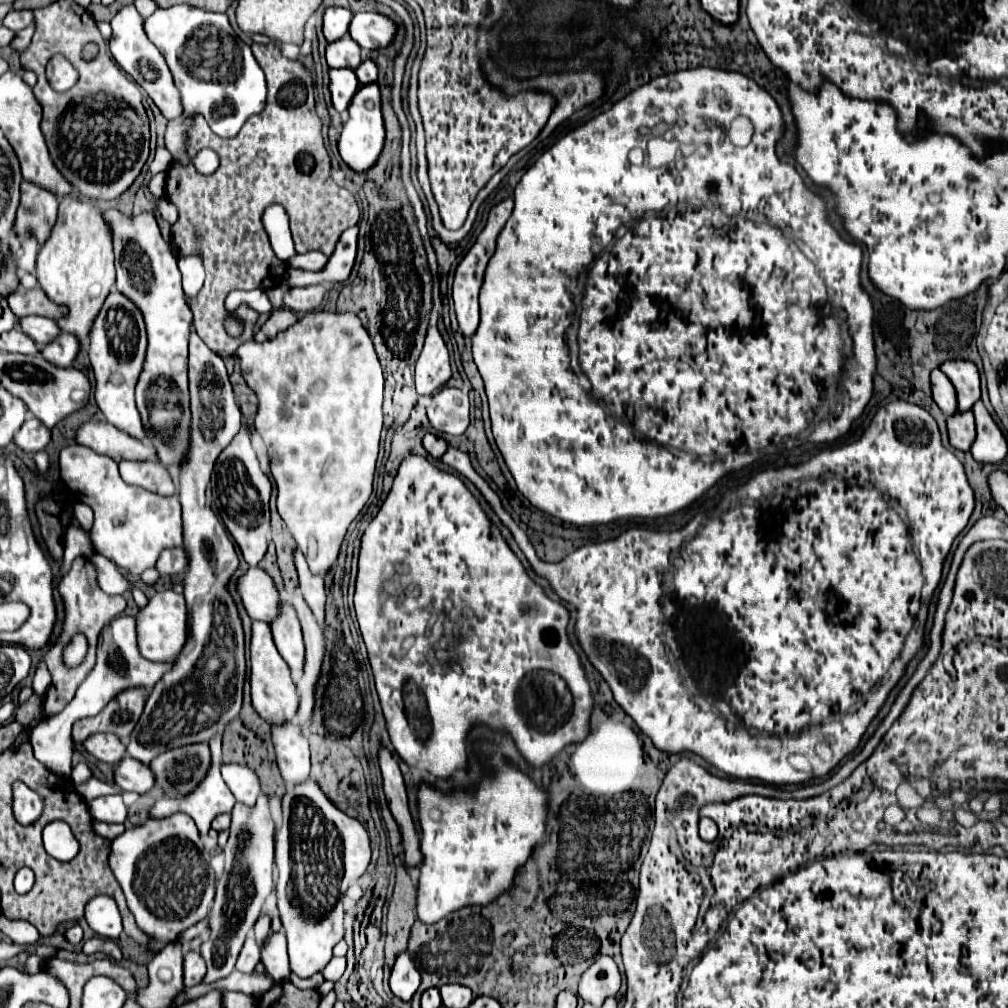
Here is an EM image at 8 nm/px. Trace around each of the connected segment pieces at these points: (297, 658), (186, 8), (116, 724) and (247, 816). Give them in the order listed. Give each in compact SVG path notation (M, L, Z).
M286 599L280 601L280 613L270 623L270 631L278 653L284 657L292 673L300 675L304 669L304 641L296 611Z
M172 5L168 9L158 7L144 19L144 33L164 55L182 99L184 113L168 123L164 135L166 149L174 161L182 165L190 163L184 131L192 127L192 119L196 115L202 115L216 135L236 137L246 119L264 109L264 71L256 63L252 49L234 33L224 13L208 13L190 5Z
M130 687L120 691L96 717L78 719L72 727L72 741L84 741L92 733L114 733L118 737L128 737L142 715L148 689Z
M260 795L254 807L236 803L232 809L230 839L224 847L226 869L216 881L216 899L210 909L210 937L202 943L202 957L206 959L208 973L204 983L228 977L234 971L238 953L242 951L248 931L254 927L262 903L274 889L274 823L268 807L268 797Z

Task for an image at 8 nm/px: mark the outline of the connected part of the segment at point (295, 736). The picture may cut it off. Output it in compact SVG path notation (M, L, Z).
M294 721L272 725L272 743L284 783L290 787L304 781L310 775L310 751L300 725Z

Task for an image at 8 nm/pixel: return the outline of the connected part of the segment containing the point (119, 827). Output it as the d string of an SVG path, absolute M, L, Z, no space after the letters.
M94 821L94 833L98 833L100 837L116 837L125 831L124 824L102 823L102 821Z

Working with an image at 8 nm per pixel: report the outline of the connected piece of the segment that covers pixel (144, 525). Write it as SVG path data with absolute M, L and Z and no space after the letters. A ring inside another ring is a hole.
M68 445L60 451L60 477L64 485L94 511L94 527L90 533L94 547L134 579L138 579L142 571L154 567L160 551L182 545L178 497L162 497L124 483L114 459L98 455L82 445Z

